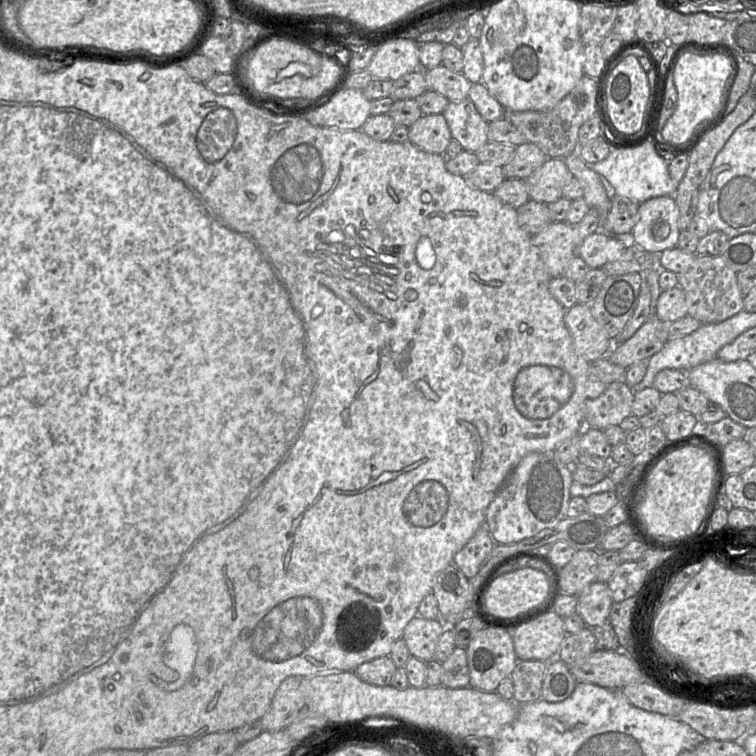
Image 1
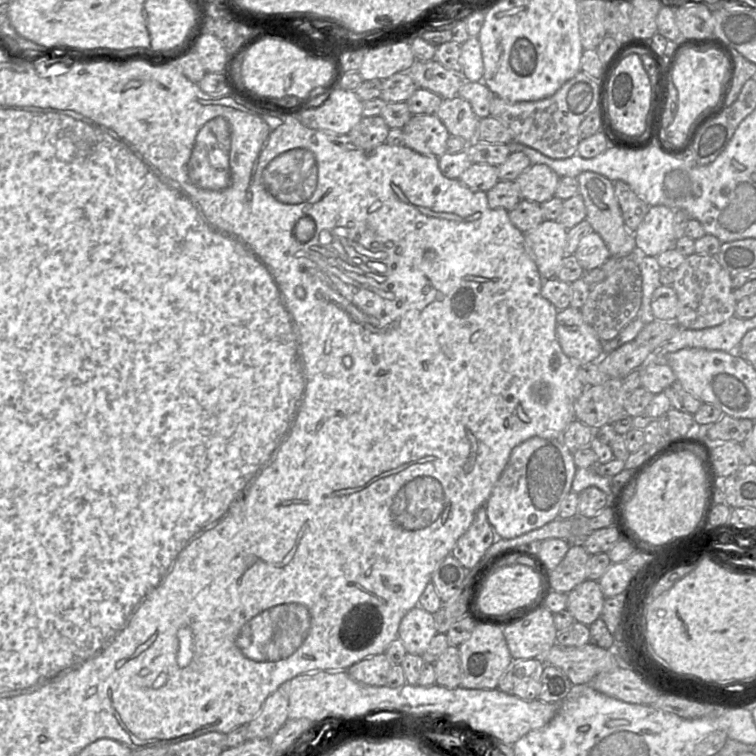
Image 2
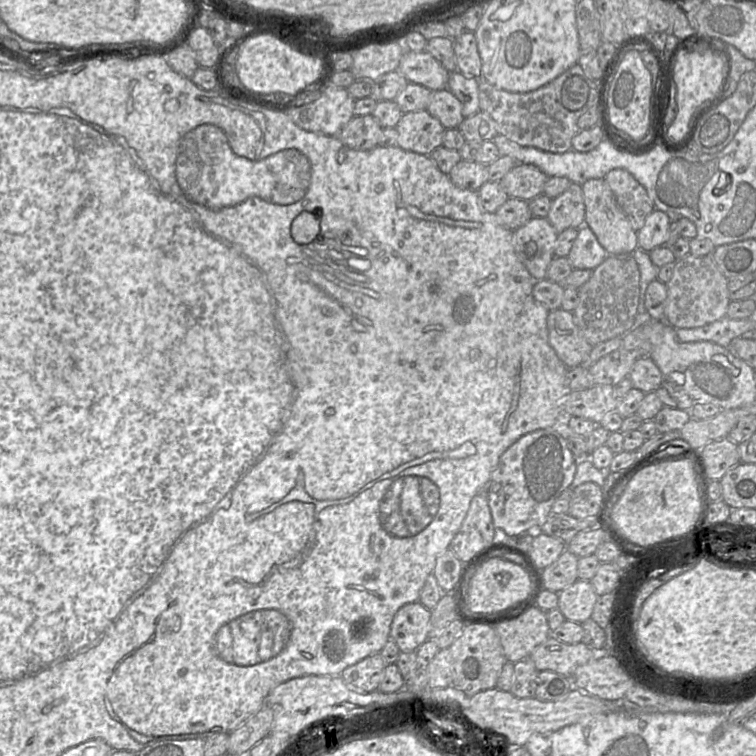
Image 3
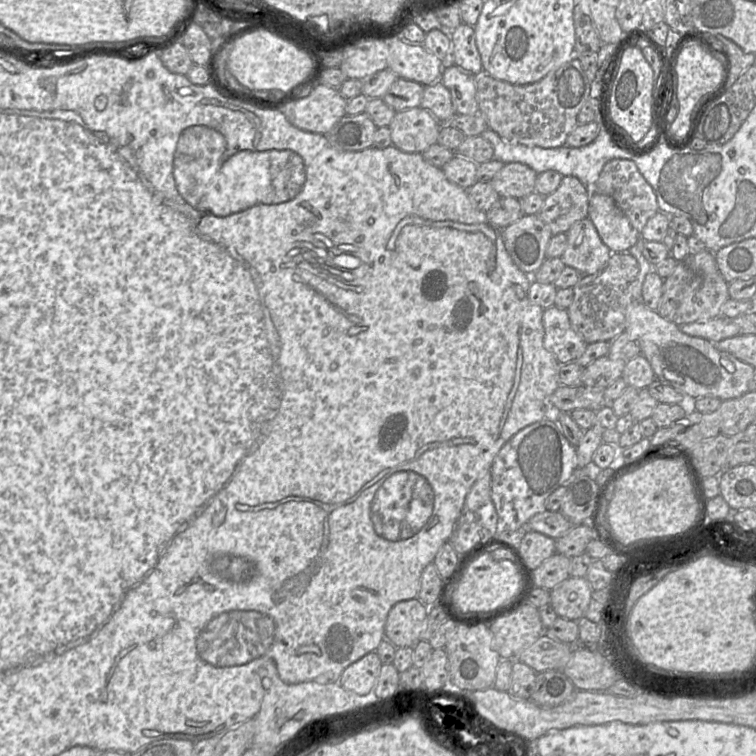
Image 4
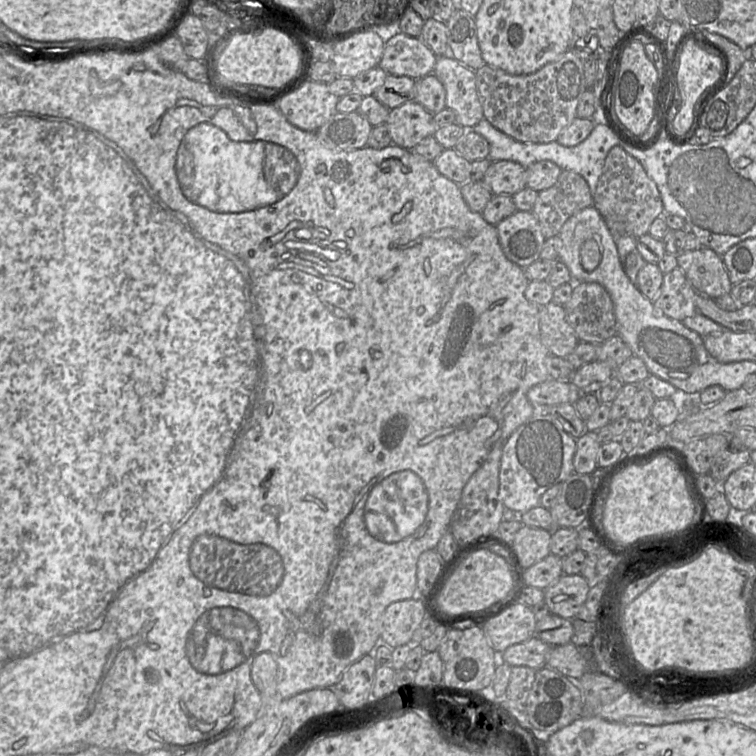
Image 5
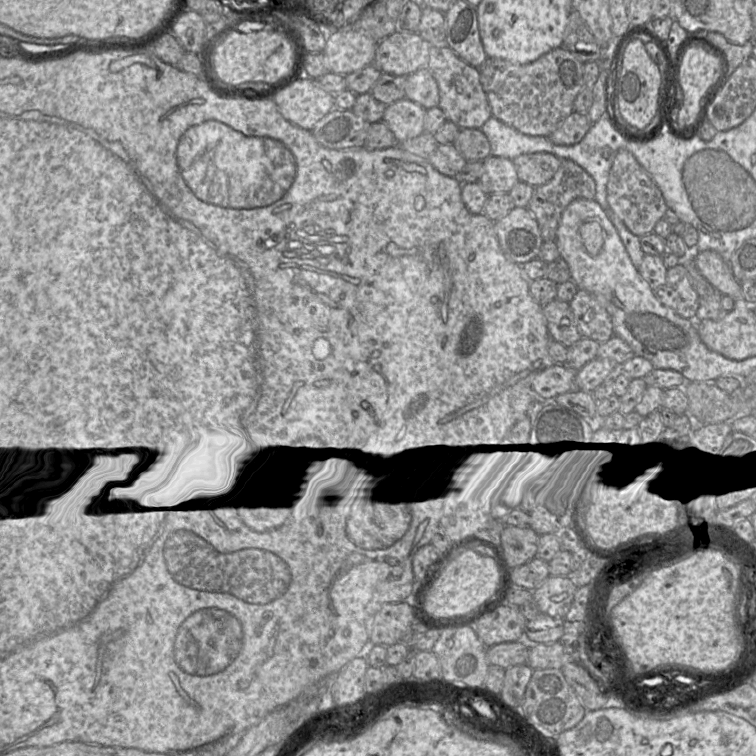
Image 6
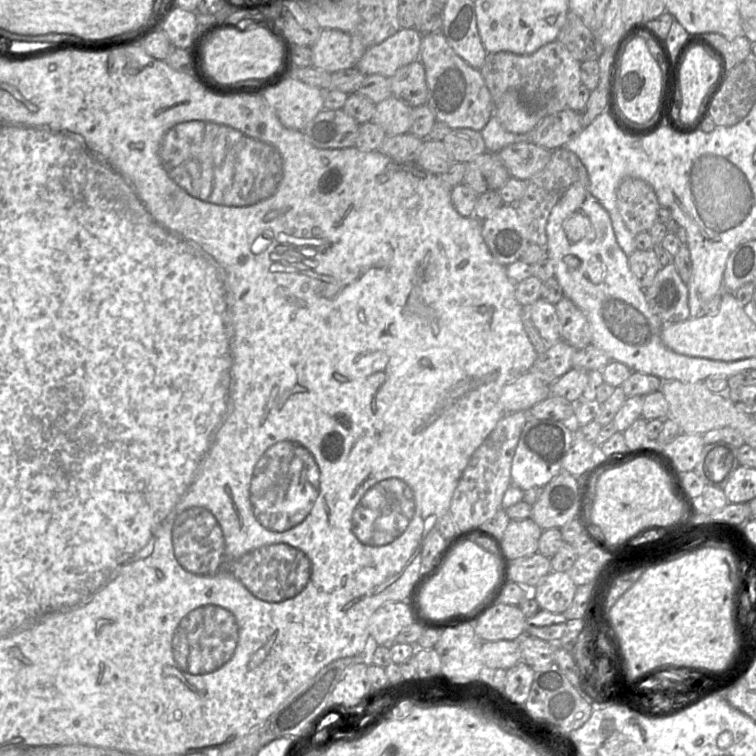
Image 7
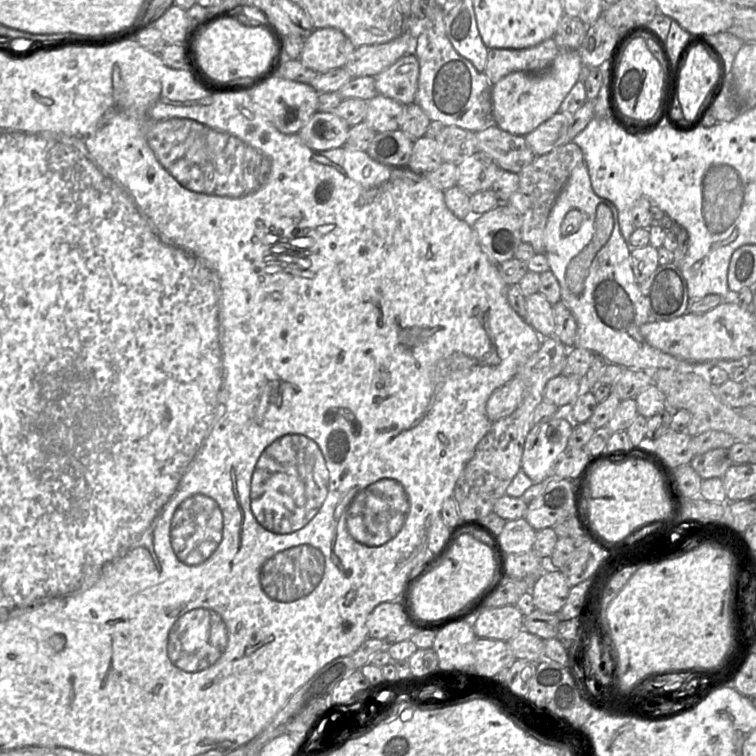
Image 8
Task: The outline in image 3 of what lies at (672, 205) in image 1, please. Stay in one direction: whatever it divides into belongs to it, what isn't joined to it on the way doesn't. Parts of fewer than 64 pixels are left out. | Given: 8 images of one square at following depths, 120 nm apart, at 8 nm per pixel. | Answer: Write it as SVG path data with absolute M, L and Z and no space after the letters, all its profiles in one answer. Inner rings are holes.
M658 209L647 217L644 226L637 232L638 247L650 252L656 247L667 244L671 217Z

